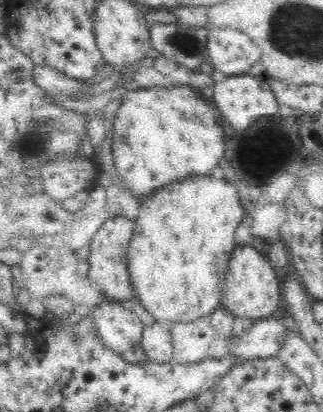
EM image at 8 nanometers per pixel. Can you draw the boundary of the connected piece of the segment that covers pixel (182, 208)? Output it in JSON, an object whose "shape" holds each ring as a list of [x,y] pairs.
{"shape":[[[215,174],[209,176],[191,176],[180,179],[178,182],[168,183],[166,186],[155,190],[153,194],[133,199],[134,205],[129,207],[132,212],[134,222],[134,234],[127,250],[127,271],[129,273],[136,297],[139,301],[161,321],[188,322],[201,316],[208,316],[214,309],[221,307],[221,294],[224,290],[224,282],[228,263],[232,250],[239,242],[239,238],[244,236],[241,231],[241,221],[244,217],[244,209],[238,195],[238,190],[233,185],[229,185],[223,179],[215,179]]]}

